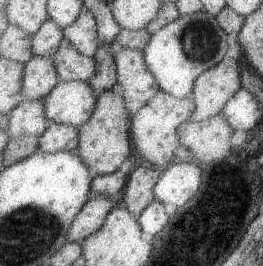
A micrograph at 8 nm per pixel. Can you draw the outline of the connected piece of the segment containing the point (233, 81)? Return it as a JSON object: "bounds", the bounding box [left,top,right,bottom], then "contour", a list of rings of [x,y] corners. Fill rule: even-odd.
{"bounds":[191,60,242,121],"contour":[[[222,60],[205,71],[194,85],[196,101],[191,121],[205,121],[224,113],[226,103],[242,89],[240,65],[237,60]]]}

